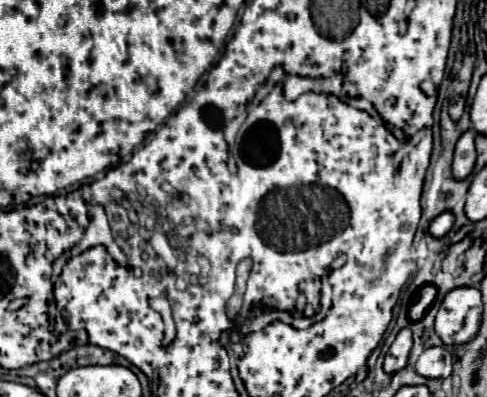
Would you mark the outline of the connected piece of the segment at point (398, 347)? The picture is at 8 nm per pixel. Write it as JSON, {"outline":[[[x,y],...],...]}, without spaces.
{"outline":[[[406,327],[396,335],[392,347],[388,349],[386,359],[384,359],[384,371],[390,373],[390,375],[402,371],[408,363],[410,349],[412,349],[412,331]]]}

